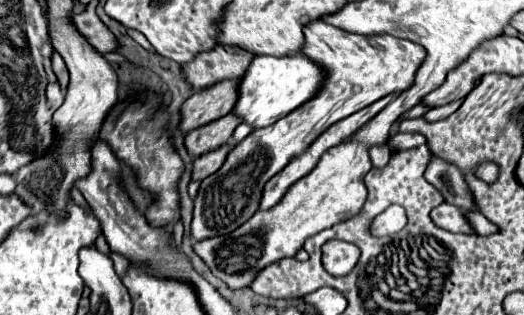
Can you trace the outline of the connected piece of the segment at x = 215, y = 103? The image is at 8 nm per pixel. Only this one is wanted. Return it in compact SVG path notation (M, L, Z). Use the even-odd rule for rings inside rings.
M237 80L217 82L211 88L197 90L181 106L181 132L187 134L229 114L233 102L237 102Z

